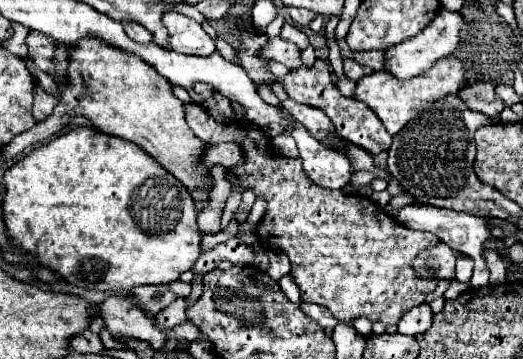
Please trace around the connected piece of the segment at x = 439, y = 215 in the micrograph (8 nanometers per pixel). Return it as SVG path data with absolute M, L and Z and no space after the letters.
M420 205L420 207L404 207L400 209L396 221L408 229L418 229L418 231L430 231L434 233L440 241L444 241L448 247L452 247L458 253L464 253L468 257L472 257L476 261L474 267L474 279L480 279L480 283L488 283L488 269L484 265L484 241L488 241L492 235L486 229L486 219L484 217L474 217L470 213L458 213L458 211L450 211L450 209L438 209L432 205Z

